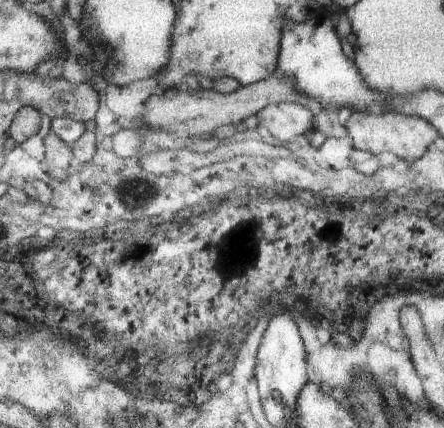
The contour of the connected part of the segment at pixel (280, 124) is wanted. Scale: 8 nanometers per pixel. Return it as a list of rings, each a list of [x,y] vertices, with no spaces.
[[[294,102],[270,104],[254,116],[261,131],[288,146],[292,146],[294,136],[307,135],[313,128],[313,115],[304,105]]]

